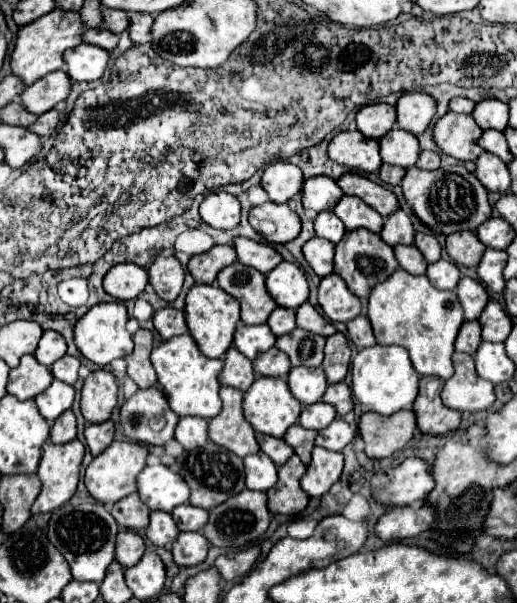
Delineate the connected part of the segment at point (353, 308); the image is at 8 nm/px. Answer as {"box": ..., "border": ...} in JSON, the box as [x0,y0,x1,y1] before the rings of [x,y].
{"box":[318,272,362,322],"border":[[[334,272],[322,278],[318,288],[318,302],[326,318],[332,322],[350,322],[362,312],[358,296],[354,296],[342,278],[338,278]]]}

